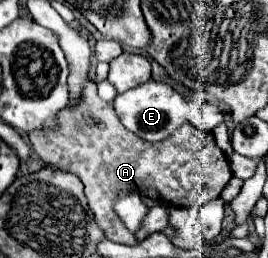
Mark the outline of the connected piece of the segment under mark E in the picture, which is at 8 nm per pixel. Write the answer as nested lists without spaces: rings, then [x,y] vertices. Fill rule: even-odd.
[[[147,81],[141,87],[135,87],[131,91],[119,93],[113,99],[113,107],[117,117],[121,119],[121,123],[133,131],[135,135],[139,135],[141,139],[147,141],[161,141],[165,137],[169,137],[179,125],[187,123],[187,101],[183,99],[181,93],[177,93],[171,85],[167,83],[157,83],[157,81]]]

